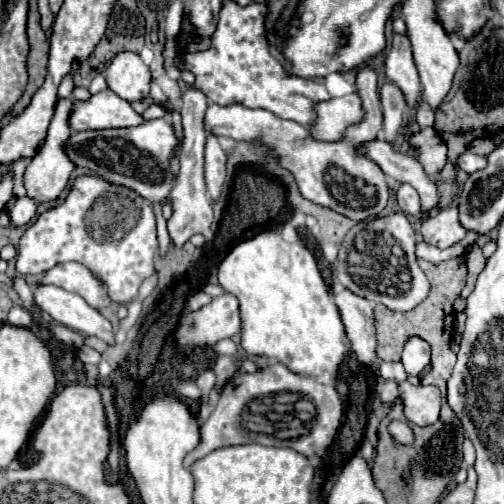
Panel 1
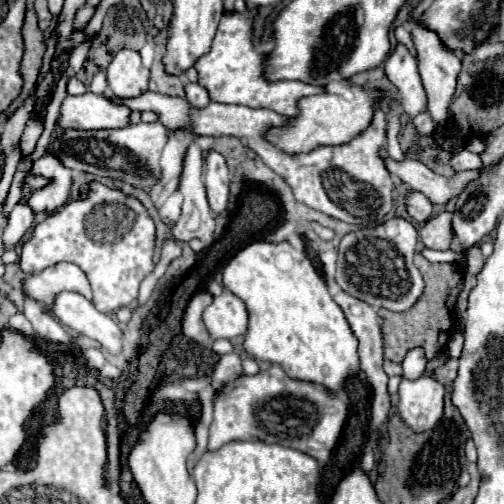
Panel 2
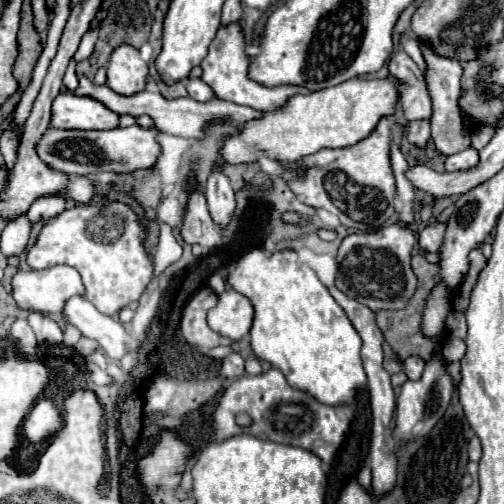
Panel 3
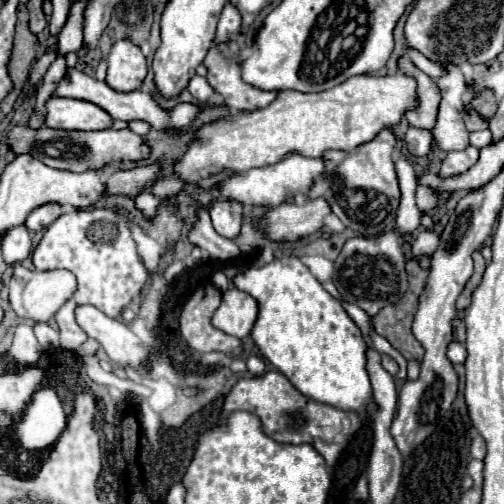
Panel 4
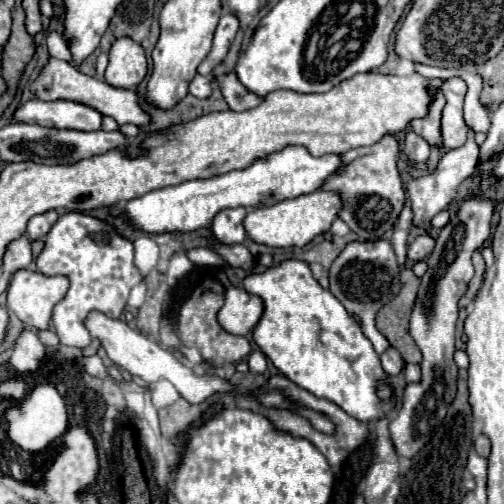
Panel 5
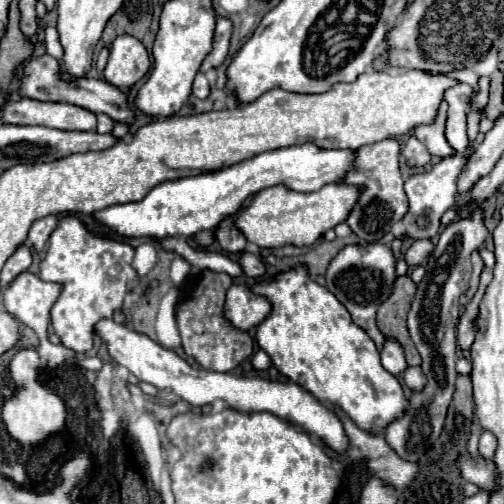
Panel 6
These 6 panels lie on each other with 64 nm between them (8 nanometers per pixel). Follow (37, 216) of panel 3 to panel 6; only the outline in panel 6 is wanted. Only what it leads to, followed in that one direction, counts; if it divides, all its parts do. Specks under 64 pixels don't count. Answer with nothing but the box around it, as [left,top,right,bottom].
[28,216,58,252]

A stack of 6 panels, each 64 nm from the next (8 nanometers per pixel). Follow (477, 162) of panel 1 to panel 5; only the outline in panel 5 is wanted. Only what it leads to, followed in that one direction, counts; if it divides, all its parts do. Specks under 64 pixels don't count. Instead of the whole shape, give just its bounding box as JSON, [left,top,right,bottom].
[408,130,480,230]

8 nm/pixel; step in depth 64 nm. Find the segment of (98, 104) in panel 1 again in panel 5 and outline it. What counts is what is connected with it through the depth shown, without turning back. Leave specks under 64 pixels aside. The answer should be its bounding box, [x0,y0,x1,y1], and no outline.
[14,100,102,130]

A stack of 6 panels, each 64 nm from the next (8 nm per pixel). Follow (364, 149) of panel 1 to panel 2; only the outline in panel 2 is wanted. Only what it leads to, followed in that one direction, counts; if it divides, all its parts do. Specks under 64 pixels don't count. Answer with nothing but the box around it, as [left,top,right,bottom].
[382,150,478,204]

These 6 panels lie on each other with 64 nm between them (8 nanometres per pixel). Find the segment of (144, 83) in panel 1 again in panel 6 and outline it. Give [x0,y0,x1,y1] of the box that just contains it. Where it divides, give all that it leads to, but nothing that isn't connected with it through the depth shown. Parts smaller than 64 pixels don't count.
[104,34,150,88]

